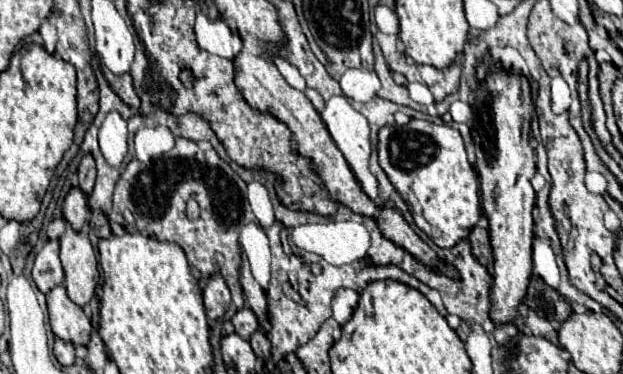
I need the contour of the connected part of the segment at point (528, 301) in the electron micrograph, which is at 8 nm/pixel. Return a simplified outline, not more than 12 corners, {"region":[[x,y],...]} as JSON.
{"region":[[530,278],[522,304],[554,324],[572,312],[550,284]]}

